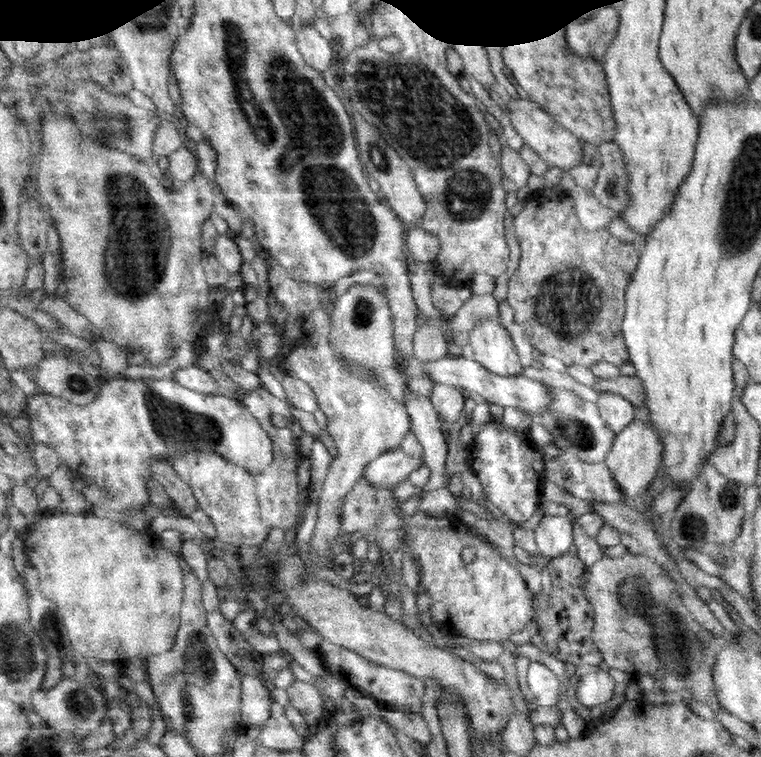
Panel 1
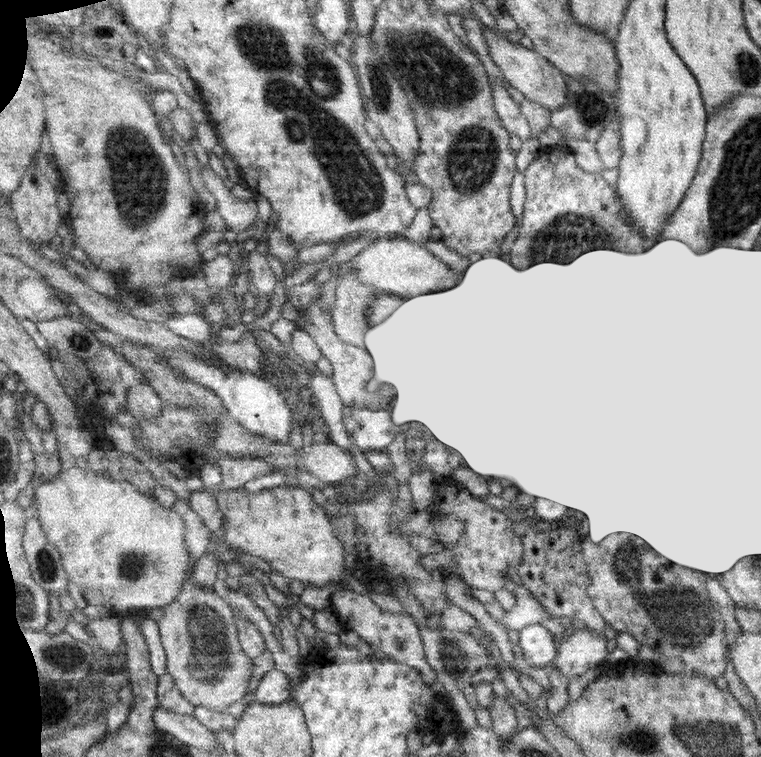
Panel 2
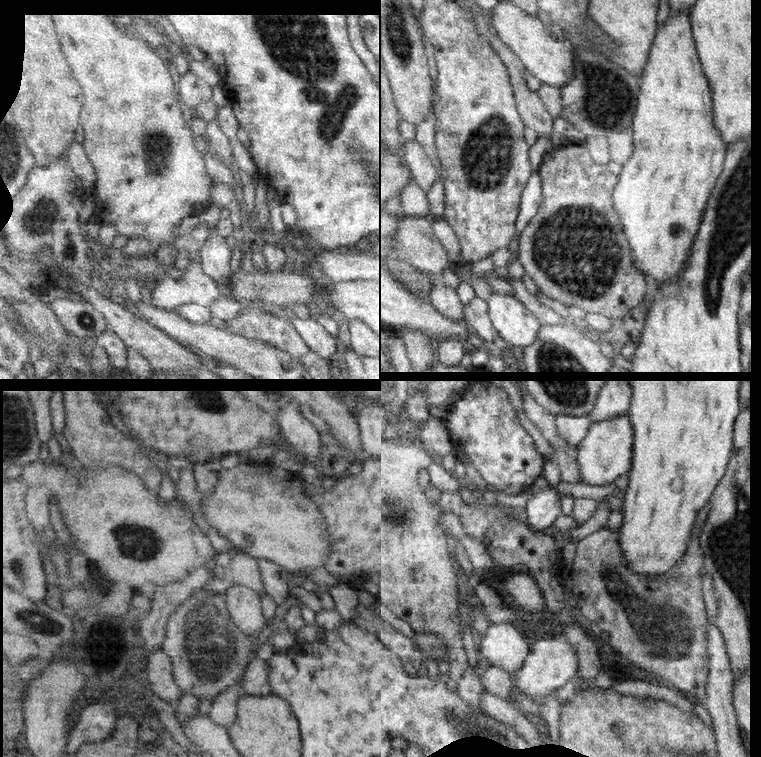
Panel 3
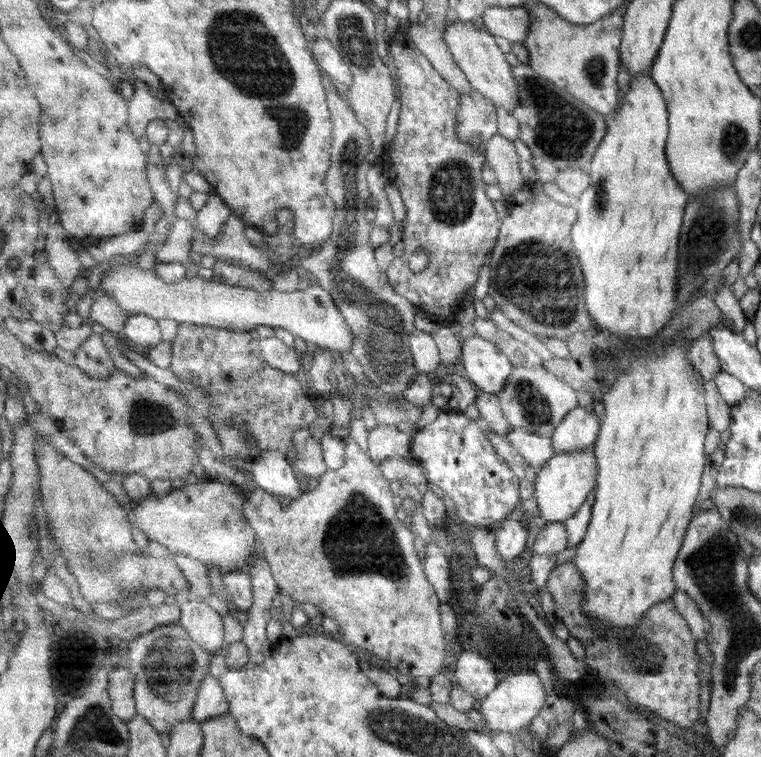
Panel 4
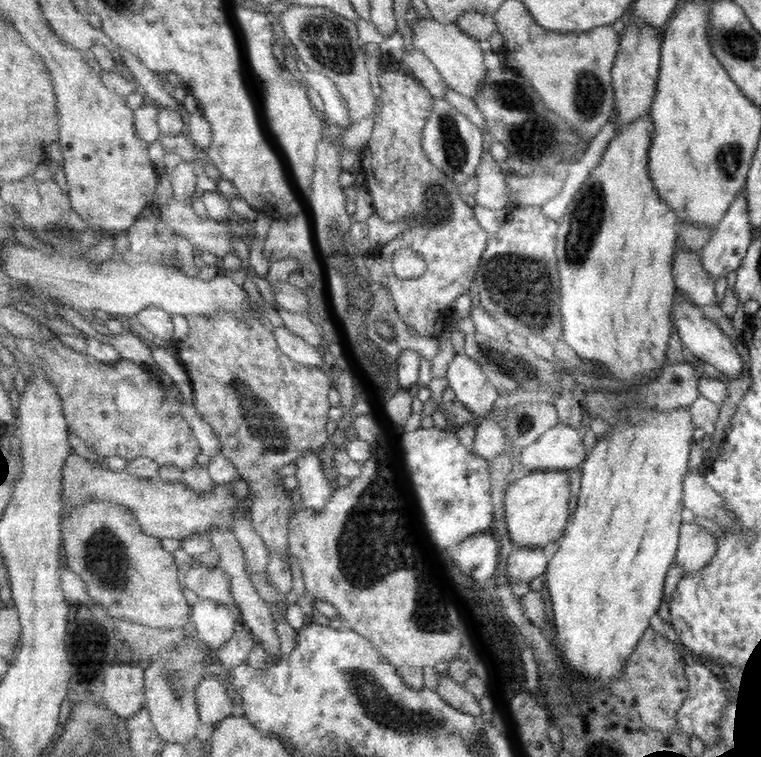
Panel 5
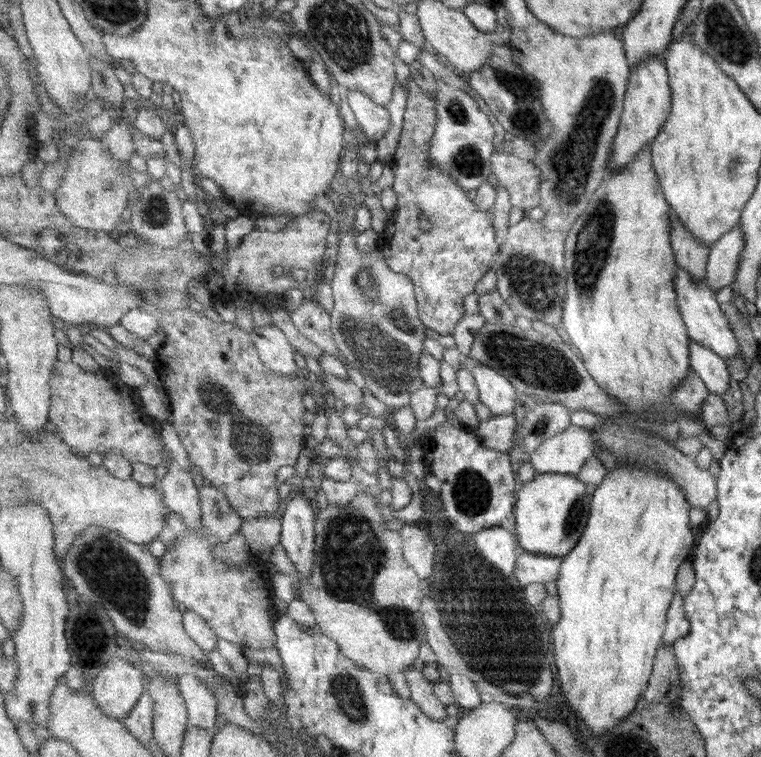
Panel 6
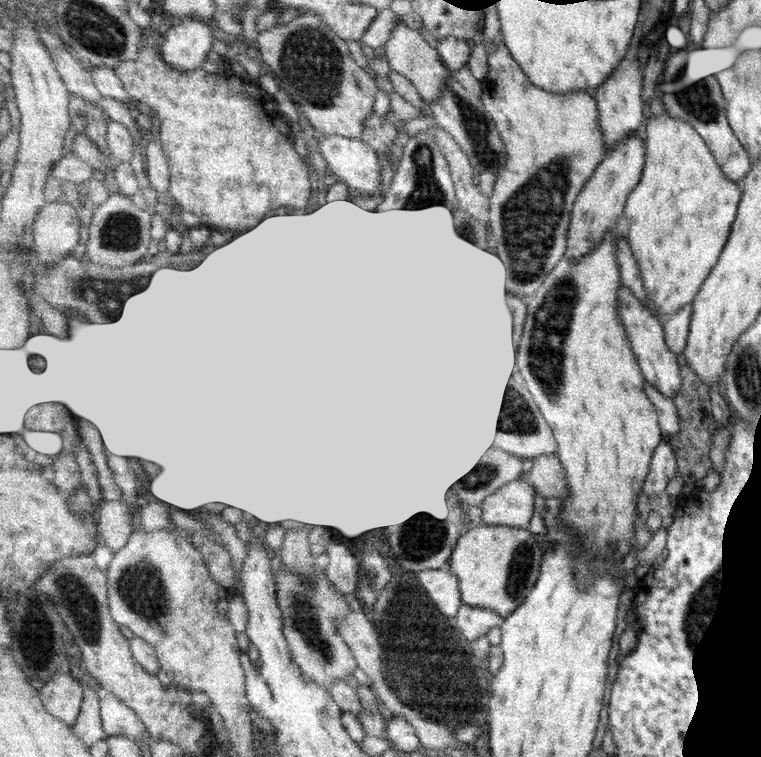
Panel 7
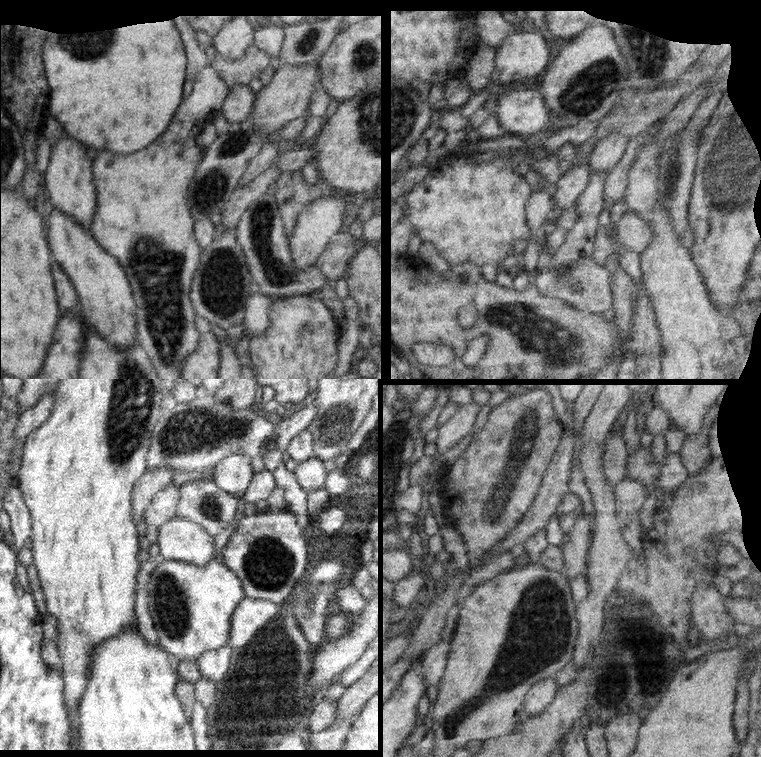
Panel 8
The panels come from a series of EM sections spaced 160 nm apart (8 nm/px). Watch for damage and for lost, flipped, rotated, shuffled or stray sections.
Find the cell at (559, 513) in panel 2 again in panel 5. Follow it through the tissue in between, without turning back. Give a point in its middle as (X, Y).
(478, 556)

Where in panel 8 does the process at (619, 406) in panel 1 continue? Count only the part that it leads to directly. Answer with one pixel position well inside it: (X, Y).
(179, 540)

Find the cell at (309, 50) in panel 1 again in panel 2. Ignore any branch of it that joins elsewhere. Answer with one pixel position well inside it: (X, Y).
(333, 15)

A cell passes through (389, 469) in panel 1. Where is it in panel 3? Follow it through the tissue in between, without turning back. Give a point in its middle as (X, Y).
(380, 430)

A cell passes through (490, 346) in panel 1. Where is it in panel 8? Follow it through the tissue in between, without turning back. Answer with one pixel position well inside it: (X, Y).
(232, 474)

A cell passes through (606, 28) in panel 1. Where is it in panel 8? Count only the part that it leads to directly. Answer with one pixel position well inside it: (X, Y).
(142, 218)

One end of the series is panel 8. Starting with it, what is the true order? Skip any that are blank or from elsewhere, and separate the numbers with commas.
8, 7, 6, 5, 4, 3, 2, 1

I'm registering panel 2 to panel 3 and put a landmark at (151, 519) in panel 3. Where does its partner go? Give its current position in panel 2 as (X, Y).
(148, 538)

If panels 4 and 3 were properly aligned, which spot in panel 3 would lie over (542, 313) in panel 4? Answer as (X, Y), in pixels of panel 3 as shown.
(576, 283)

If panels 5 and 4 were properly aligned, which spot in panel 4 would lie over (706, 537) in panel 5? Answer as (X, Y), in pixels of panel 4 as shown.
(717, 532)

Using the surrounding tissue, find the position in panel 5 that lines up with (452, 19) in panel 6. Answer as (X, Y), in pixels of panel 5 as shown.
(434, 26)

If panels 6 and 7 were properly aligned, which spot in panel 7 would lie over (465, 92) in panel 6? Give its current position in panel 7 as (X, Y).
(439, 131)

